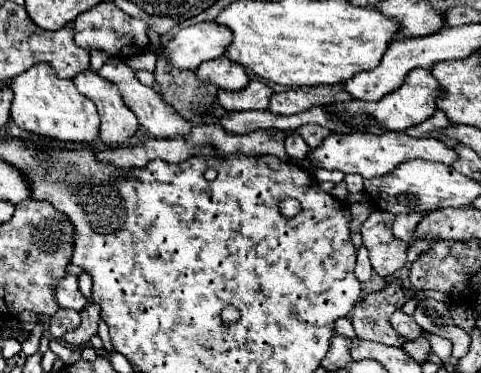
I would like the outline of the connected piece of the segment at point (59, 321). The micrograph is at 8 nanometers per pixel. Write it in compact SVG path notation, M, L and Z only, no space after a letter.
M59 309L53 317L51 317L51 325L49 325L49 333L55 339L61 339L67 331L75 329L81 323L81 317L77 311L73 309Z

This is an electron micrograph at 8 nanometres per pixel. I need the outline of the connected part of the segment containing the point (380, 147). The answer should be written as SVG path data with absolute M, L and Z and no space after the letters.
M355 131L351 135L341 135L341 133L329 135L319 149L313 149L309 153L307 159L323 169L339 169L343 173L359 173L365 179L373 179L373 177L383 177L391 173L395 167L411 159L425 159L425 161L437 161L443 165L453 165L457 157L459 155L455 149L449 149L443 141L433 137L413 139L397 131L389 131L387 135L371 135L371 133Z

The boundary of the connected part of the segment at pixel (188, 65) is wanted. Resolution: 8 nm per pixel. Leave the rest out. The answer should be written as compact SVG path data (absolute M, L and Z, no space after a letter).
M203 21L181 29L165 47L167 59L179 69L197 69L203 61L221 57L233 41L231 29Z

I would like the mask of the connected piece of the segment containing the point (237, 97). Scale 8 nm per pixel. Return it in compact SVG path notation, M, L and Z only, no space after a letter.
M251 79L247 87L239 91L219 89L217 99L221 107L227 111L247 111L247 109L267 109L271 95L273 95L273 89L267 83Z

